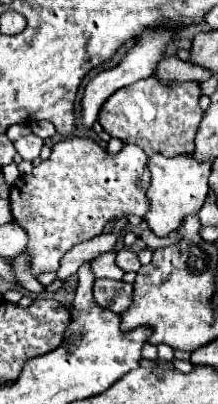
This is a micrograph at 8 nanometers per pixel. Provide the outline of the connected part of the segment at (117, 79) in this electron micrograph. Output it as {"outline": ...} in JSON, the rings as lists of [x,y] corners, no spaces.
{"outline":[[[152,29],[150,33],[144,33],[140,39],[136,39],[136,45],[126,53],[126,57],[120,61],[118,67],[114,69],[108,69],[104,73],[98,73],[86,87],[84,91],[84,97],[82,97],[82,117],[84,117],[84,125],[90,129],[94,125],[94,121],[98,119],[98,111],[102,107],[102,103],[118,89],[122,87],[128,87],[130,83],[134,81],[140,81],[140,79],[146,79],[154,73],[156,65],[164,59],[164,49],[166,45],[172,41],[172,33],[174,29]]]}

